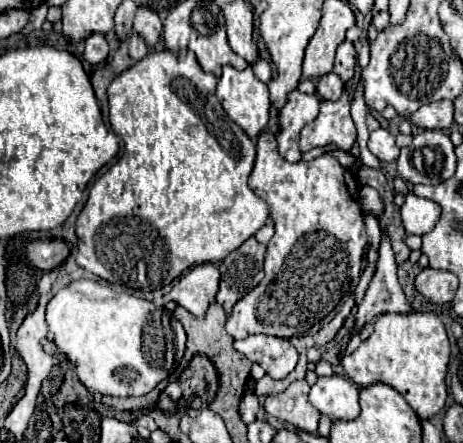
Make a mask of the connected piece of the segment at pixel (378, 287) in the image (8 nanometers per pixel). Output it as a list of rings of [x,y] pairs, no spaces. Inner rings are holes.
[[[381,231],[381,247],[379,247],[379,261],[377,271],[371,279],[371,285],[365,293],[363,303],[357,307],[355,327],[353,333],[359,333],[365,323],[381,313],[409,313],[413,311],[399,281],[397,281],[397,263],[395,253],[387,237]]]

